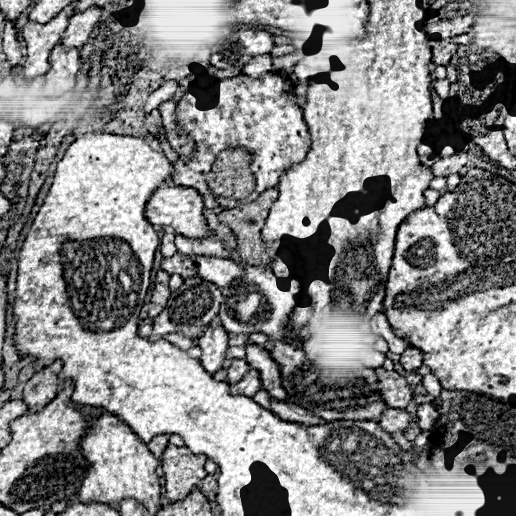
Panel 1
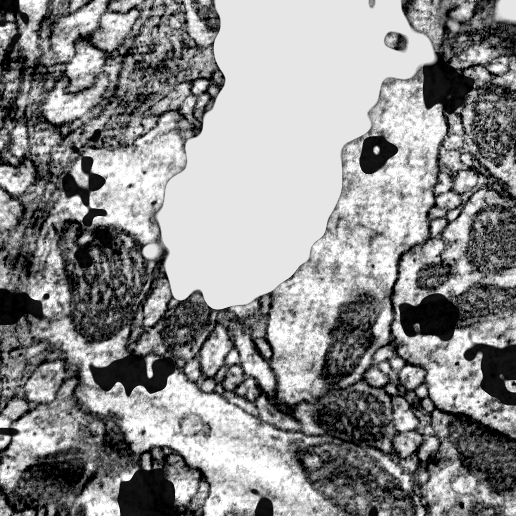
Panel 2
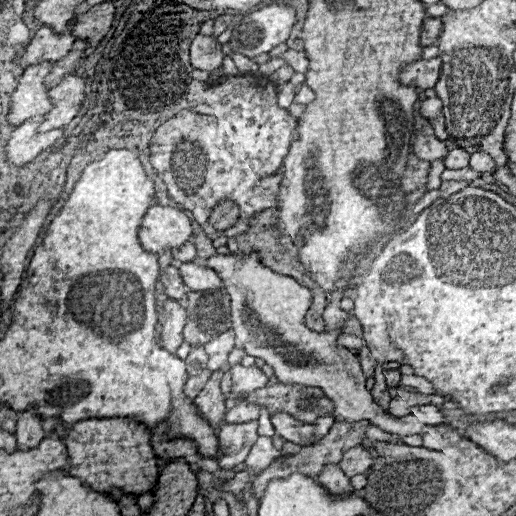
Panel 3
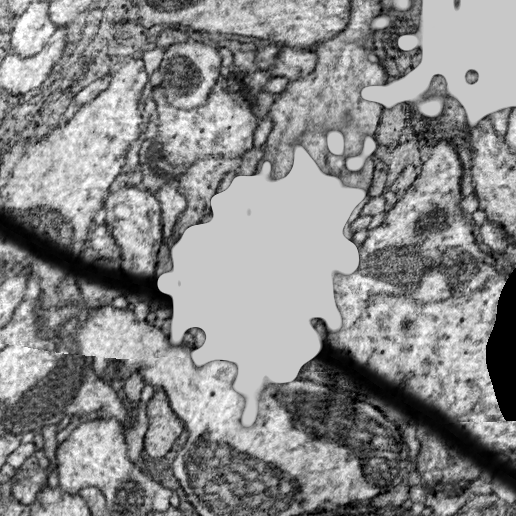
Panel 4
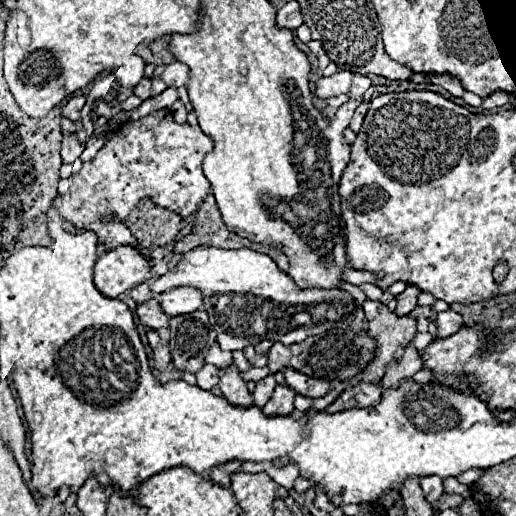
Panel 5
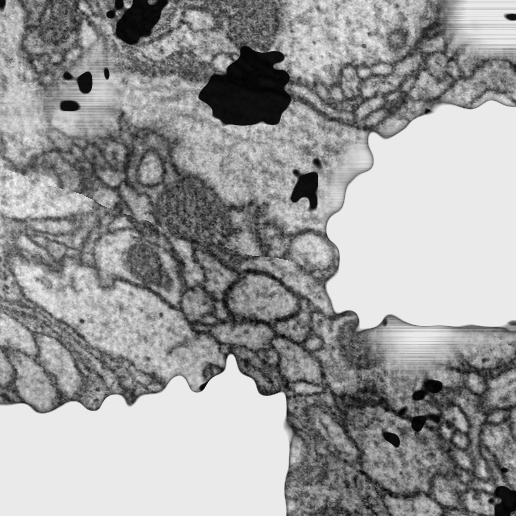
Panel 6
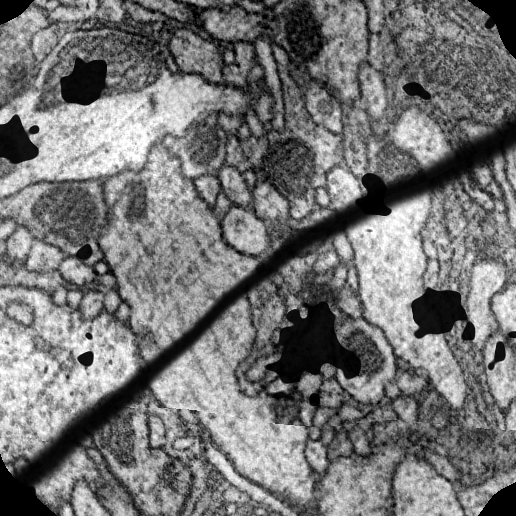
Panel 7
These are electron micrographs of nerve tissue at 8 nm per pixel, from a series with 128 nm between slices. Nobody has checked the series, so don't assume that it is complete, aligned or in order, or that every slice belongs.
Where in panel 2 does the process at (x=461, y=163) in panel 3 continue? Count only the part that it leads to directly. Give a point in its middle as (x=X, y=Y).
(x=449, y=201)

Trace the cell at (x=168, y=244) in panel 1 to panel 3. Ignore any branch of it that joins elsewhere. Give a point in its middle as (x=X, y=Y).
(x=186, y=255)

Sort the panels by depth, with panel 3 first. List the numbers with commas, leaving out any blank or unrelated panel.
3, 5, 1, 2, 4, 7, 6

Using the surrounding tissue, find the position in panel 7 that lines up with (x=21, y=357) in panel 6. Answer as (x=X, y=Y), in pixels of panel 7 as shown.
(x=506, y=366)

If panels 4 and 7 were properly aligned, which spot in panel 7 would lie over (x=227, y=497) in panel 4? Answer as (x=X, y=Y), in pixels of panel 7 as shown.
(x=103, y=49)

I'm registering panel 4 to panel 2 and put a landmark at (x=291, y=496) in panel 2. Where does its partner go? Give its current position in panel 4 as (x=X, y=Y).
(x=269, y=442)

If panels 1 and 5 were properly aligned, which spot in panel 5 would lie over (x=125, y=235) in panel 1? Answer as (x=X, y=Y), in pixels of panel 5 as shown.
(x=99, y=313)

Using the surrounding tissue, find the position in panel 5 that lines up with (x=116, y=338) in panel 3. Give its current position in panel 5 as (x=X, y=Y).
(x=122, y=393)

